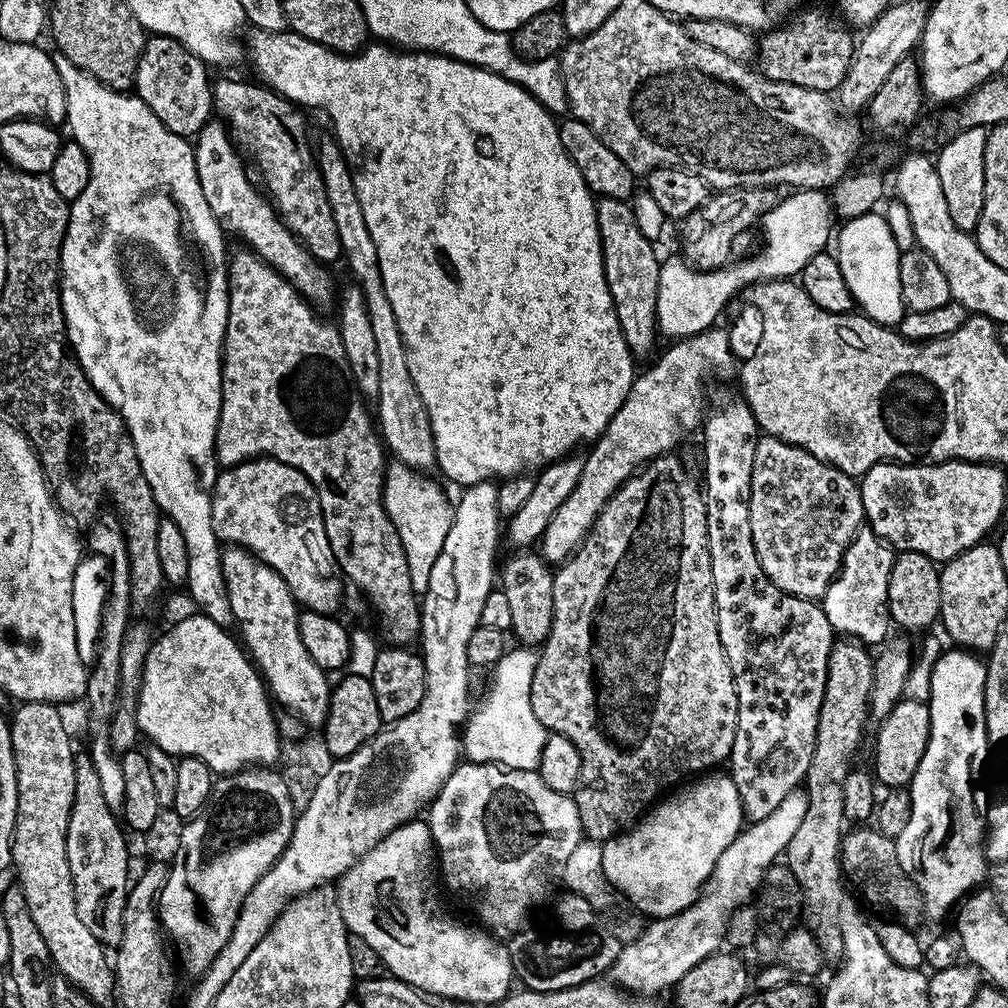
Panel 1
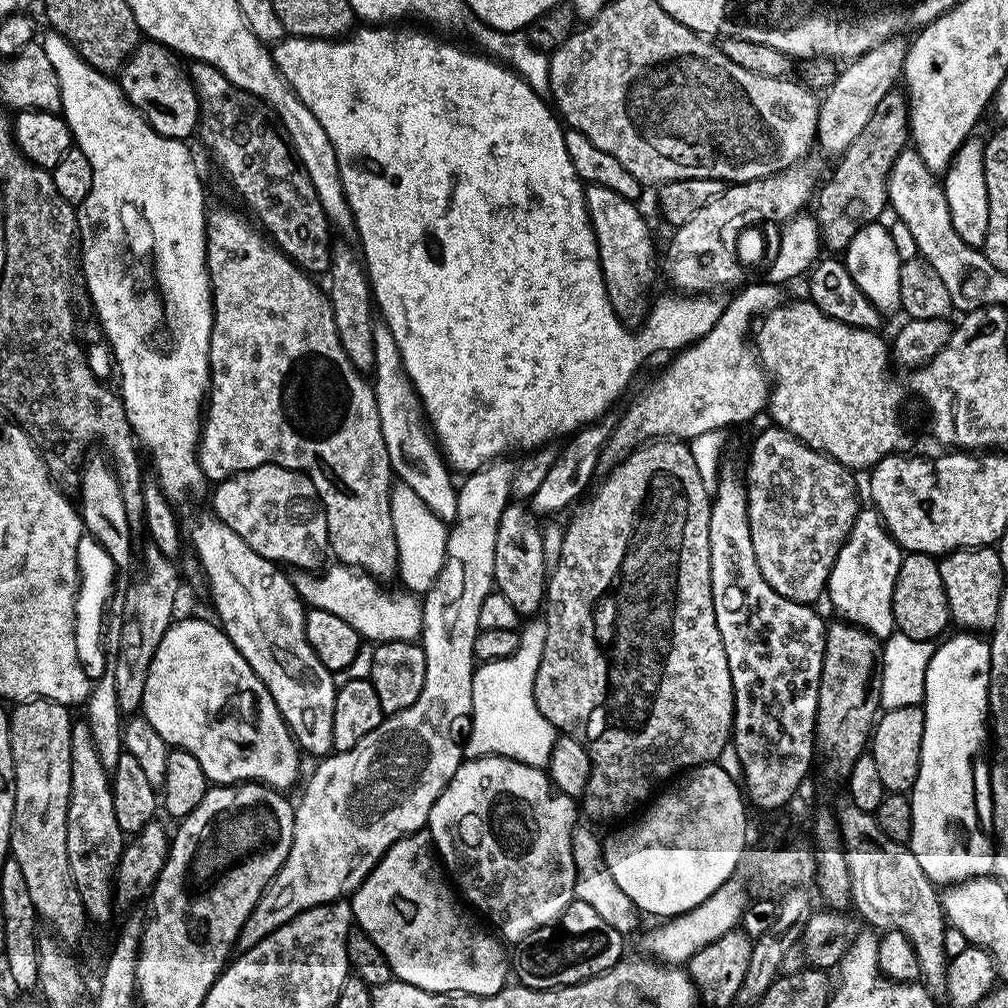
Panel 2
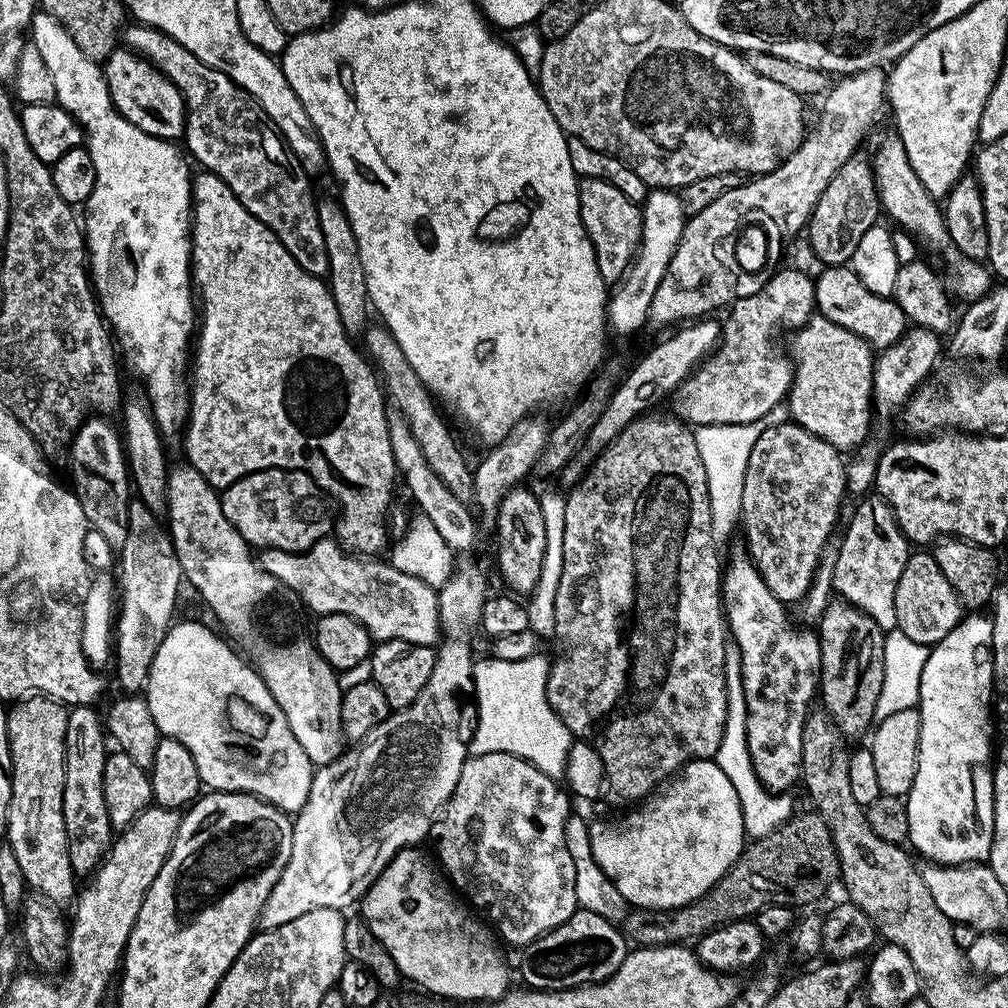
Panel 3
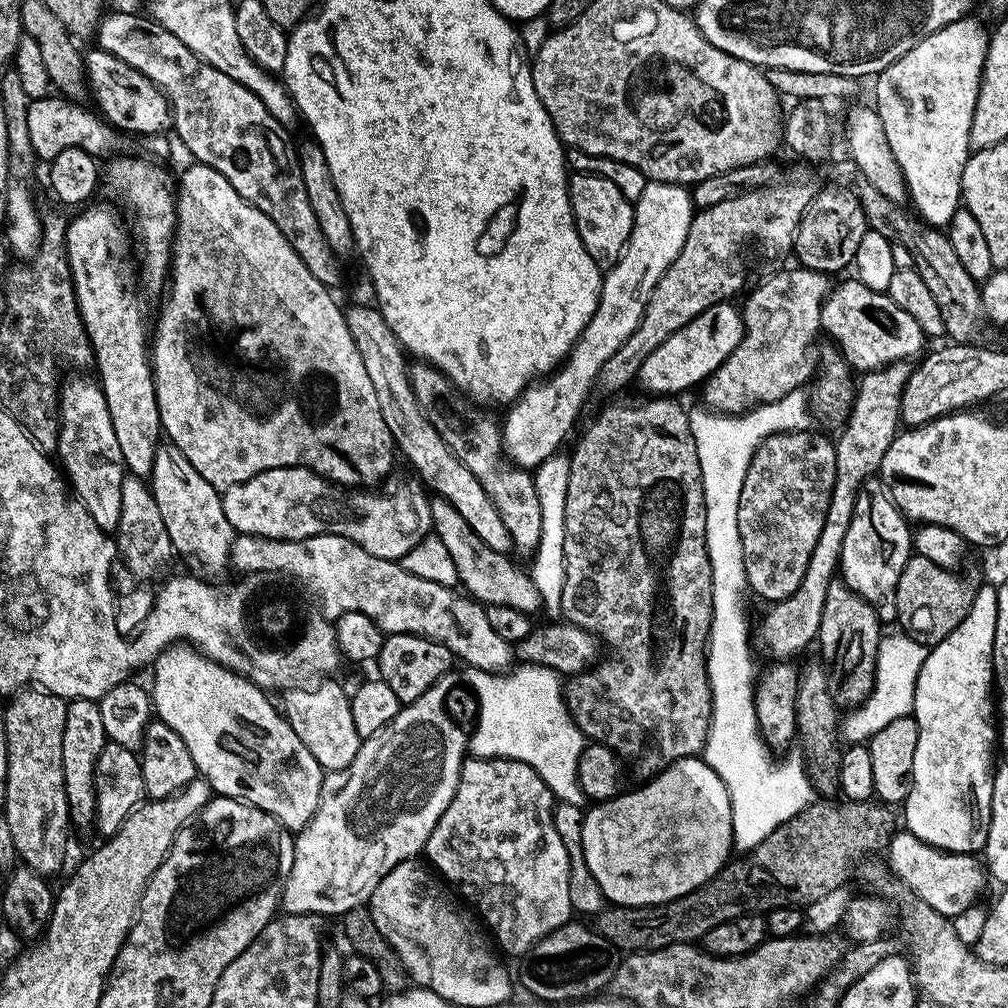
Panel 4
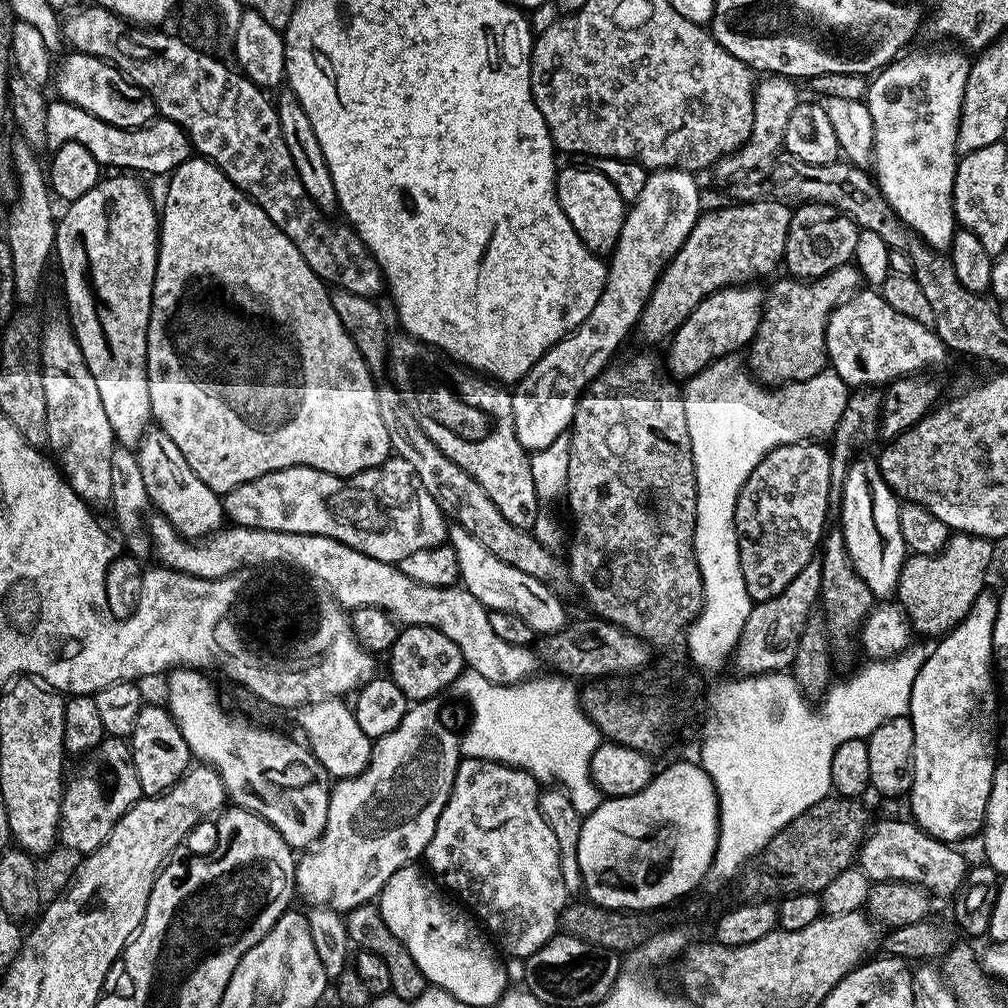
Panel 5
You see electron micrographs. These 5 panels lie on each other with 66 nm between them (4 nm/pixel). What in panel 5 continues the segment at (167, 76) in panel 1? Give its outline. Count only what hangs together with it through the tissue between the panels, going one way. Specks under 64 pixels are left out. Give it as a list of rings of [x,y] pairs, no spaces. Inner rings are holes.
[[[72,50],[67,54],[69,56],[61,64],[59,61],[54,72],[55,95],[59,99],[94,114],[94,118],[102,118],[102,122],[110,126],[140,128],[144,124],[152,123],[157,115],[156,104],[132,80],[122,75],[108,61],[91,56],[88,52]]]

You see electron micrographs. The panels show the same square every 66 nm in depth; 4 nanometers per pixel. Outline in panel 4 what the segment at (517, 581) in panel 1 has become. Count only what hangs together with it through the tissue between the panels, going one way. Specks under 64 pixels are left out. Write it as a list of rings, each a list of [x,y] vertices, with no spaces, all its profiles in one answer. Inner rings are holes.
[[[416,362],[408,369],[408,377],[420,409],[426,414],[430,426],[442,434],[442,442],[482,482],[486,494],[494,502],[503,525],[510,534],[513,549],[518,553],[535,553],[542,536],[542,511],[538,504],[533,473],[516,467],[504,455],[502,428],[491,416],[491,411],[477,406],[463,392],[457,390],[432,364]]]

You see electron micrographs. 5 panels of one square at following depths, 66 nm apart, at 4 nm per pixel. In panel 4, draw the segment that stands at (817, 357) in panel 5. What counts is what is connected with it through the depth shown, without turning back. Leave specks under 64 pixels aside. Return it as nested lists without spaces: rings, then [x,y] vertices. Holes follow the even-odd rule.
[[[785,266],[771,276],[763,277],[747,293],[748,301],[742,304],[742,342],[738,342],[734,354],[730,354],[730,358],[726,358],[726,362],[722,362],[716,373],[702,385],[703,403],[711,411],[747,412],[757,404],[769,404],[803,389],[813,379],[816,335],[819,337],[822,332],[820,311],[824,297],[830,291],[828,280],[823,272]]]

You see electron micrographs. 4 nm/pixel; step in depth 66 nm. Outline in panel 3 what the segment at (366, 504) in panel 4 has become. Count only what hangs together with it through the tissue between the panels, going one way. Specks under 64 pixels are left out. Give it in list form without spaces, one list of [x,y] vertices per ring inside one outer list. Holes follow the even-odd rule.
[[[271,468],[243,476],[238,482],[223,489],[220,496],[222,514],[230,518],[234,530],[242,534],[242,538],[253,549],[277,548],[287,552],[298,552],[311,546],[321,539],[320,527],[324,524],[324,504],[321,499],[320,488],[304,472],[297,472],[287,468]]]

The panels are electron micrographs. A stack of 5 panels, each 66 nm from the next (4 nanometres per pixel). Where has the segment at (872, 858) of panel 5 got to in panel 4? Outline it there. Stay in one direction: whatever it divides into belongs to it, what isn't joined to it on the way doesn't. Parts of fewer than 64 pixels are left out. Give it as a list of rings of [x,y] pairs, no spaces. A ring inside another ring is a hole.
[[[907,830],[893,831],[887,845],[886,867],[901,885],[909,888],[917,900],[926,902],[938,914],[946,917],[962,914],[964,908],[973,907],[984,888],[986,872],[981,861],[971,852],[944,852],[940,848],[922,842],[914,833]]]

